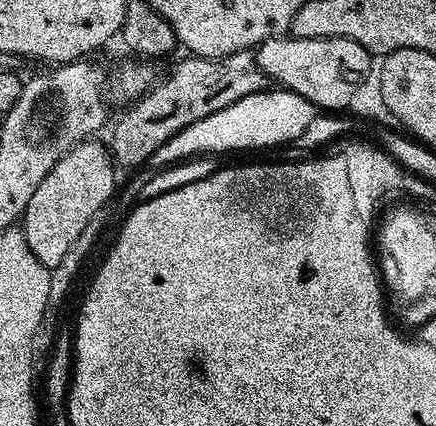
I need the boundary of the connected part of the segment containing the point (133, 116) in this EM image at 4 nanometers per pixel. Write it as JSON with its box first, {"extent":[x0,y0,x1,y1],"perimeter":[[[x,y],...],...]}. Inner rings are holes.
{"extent":[108,50,272,170],"perimeter":[[[250,50],[220,58],[187,55],[185,59],[131,103],[127,107],[130,109],[115,122],[114,129],[112,124],[108,147],[115,165],[122,167],[123,164],[131,170],[145,165],[168,138],[180,134],[180,130],[192,126],[192,122],[200,122],[200,118],[208,118],[208,114],[216,114],[216,110],[248,98],[248,94],[267,91],[272,84],[270,77],[260,70],[257,55]]]}

